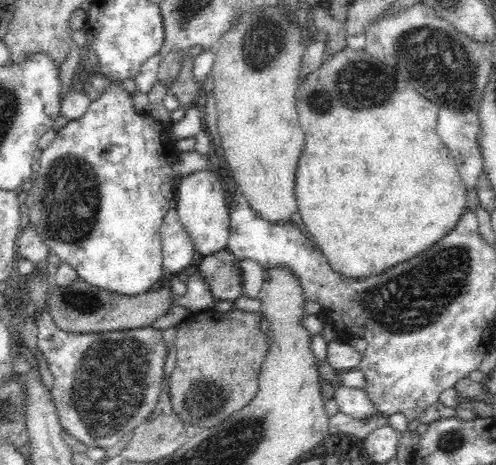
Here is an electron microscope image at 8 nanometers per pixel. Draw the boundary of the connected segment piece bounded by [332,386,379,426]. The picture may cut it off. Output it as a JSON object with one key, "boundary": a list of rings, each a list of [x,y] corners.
{"boundary":[[[340,386],[336,387],[335,391],[332,400],[338,404],[338,411],[348,414],[348,416],[358,422],[363,422],[364,426],[367,424],[368,419],[379,415],[379,410],[373,404],[372,397],[368,396],[368,393],[364,390]]]}

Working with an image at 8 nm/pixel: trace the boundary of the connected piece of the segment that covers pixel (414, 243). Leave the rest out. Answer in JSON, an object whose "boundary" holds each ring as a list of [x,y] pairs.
{"boundary":[[[346,47],[325,59],[324,64],[318,70],[306,75],[296,91],[295,105],[297,106],[297,115],[301,127],[306,134],[304,154],[300,154],[300,160],[296,168],[295,195],[298,212],[302,217],[302,222],[306,225],[307,231],[314,236],[316,247],[338,274],[344,274],[348,279],[356,280],[364,279],[366,276],[382,274],[386,268],[392,268],[392,266],[396,266],[396,264],[400,264],[408,258],[418,256],[420,252],[428,250],[438,240],[442,240],[444,236],[456,228],[458,220],[466,211],[467,190],[447,145],[436,133],[438,104],[426,100],[419,92],[416,92],[401,70],[380,62],[370,56],[365,49],[354,50]]]}

